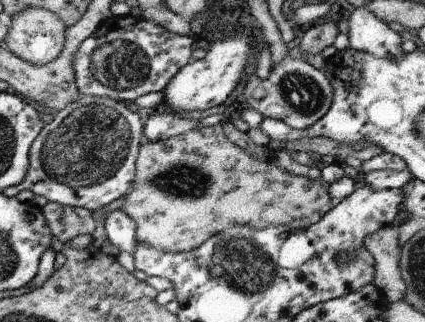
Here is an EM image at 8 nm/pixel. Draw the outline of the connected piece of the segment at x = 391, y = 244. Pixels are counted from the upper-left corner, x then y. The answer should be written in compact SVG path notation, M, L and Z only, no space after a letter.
M388 225L364 237L363 246L372 255L372 283L384 295L386 302L402 300L405 283L400 275L398 231Z

